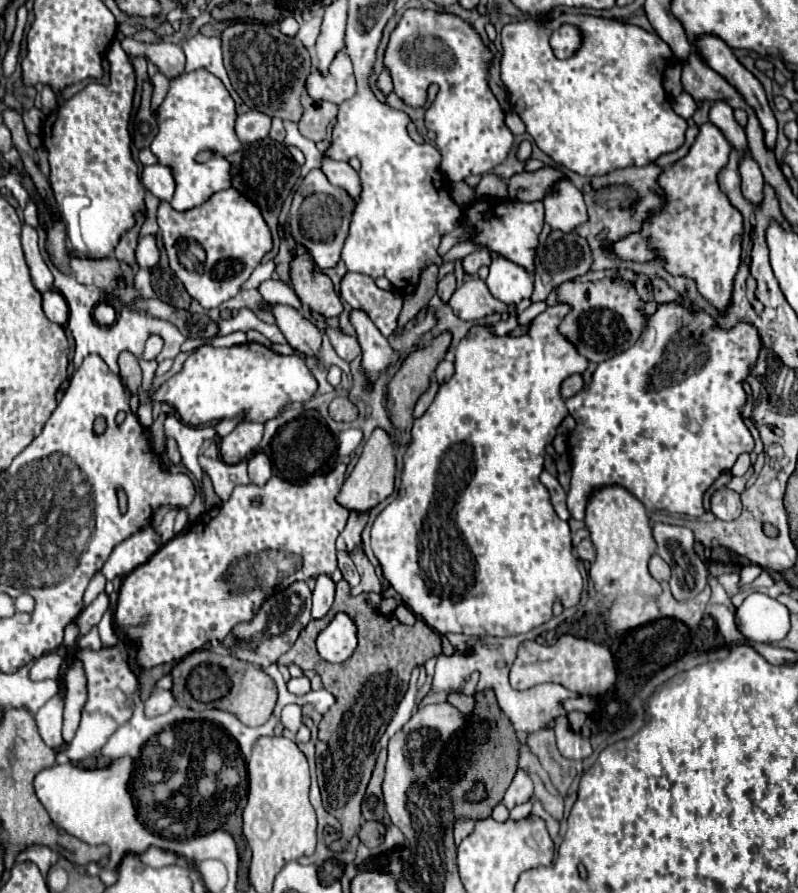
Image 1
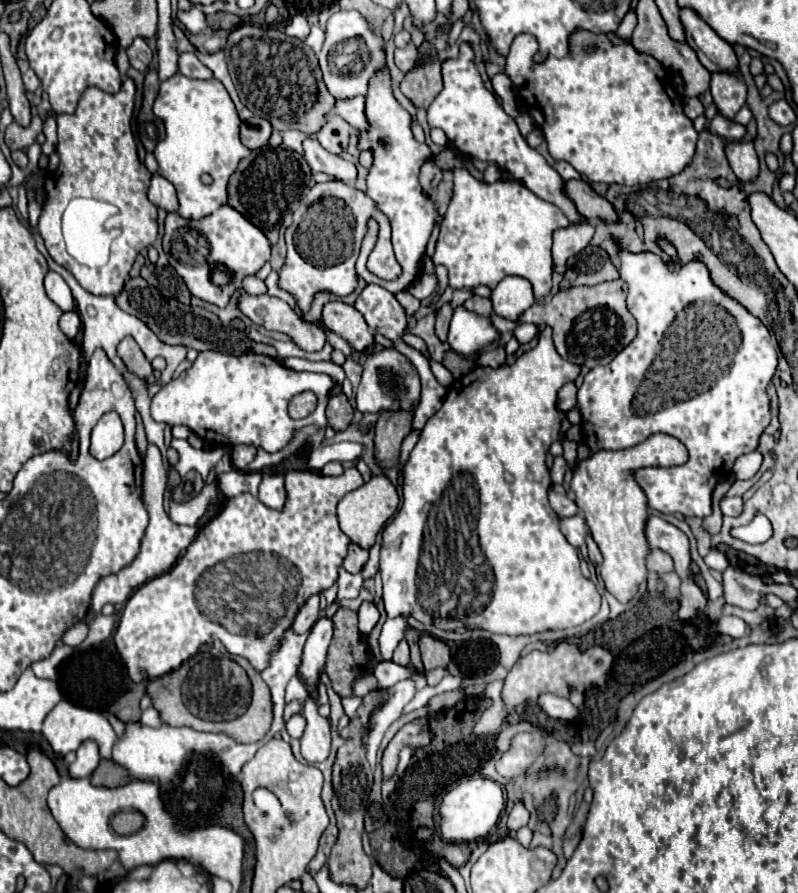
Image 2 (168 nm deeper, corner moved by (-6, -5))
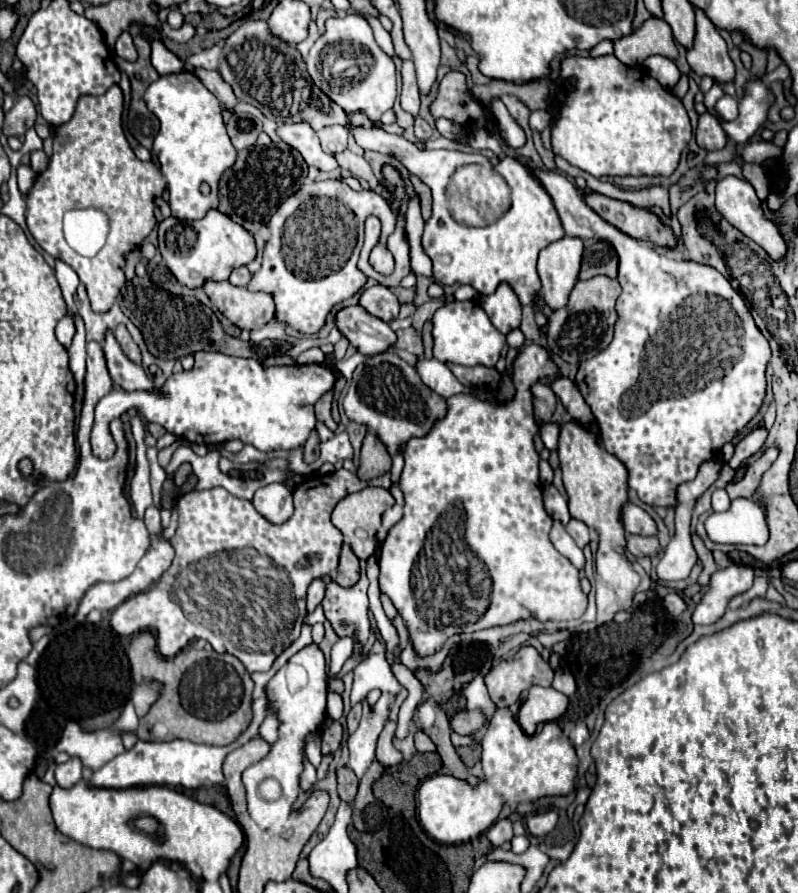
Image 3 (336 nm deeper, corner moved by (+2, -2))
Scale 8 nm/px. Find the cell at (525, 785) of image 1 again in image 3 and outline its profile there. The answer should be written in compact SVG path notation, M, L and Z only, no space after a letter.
M500 819L492 825L492 829L488 829L486 833L488 841L492 843L492 847L500 847L502 843L510 841L512 839L512 823L510 819Z

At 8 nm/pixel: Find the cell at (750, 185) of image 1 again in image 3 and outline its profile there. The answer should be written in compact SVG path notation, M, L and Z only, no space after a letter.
M708 111L704 115L700 115L694 135L696 135L698 147L704 147L706 151L722 149L726 145L726 133L724 133L720 121Z

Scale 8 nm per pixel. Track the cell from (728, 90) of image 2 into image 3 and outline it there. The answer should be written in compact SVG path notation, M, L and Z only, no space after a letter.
M702 9L696 11L696 37L692 49L686 51L688 65L698 75L710 75L714 81L732 81L734 63L728 57L726 43L720 37L714 23Z

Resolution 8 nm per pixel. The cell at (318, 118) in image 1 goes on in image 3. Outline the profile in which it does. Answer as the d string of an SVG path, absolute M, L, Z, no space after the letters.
M330 125L330 127L324 127L322 131L318 131L318 137L320 137L320 145L326 153L340 153L346 149L346 143L348 143L348 129L342 127L342 125Z

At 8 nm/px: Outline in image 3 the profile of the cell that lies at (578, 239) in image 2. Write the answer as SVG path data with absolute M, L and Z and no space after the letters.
M564 237L540 251L540 297L550 309L562 309L568 303L568 293L578 281L582 251L582 241L572 237Z

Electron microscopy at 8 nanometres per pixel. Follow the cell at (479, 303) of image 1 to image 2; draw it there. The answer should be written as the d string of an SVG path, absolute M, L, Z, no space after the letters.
M620 278L596 286L574 286L568 290L560 290L550 300L534 304L524 314L520 314L518 320L504 320L502 316L496 316L492 312L492 302L476 294L472 294L462 306L472 308L472 312L476 312L478 316L492 316L492 324L496 324L498 332L512 332L522 322L532 322L536 326L548 324L554 330L554 346L564 360L596 368L610 364L612 358L636 338L636 320L626 308L626 294L628 284Z

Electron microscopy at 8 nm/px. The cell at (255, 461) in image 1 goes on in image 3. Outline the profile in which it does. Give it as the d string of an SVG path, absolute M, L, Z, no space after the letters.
M272 483L272 485L258 489L252 503L254 503L256 511L274 525L282 525L294 513L292 493L288 491L288 487L284 483Z

